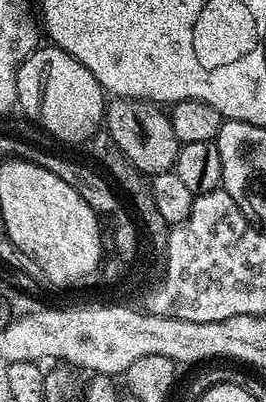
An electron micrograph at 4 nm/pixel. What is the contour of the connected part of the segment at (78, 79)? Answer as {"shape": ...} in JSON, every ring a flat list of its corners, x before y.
{"shape":[[53,43,43,44,24,59,16,87,17,108,23,109,44,132,51,133,58,141,67,141,70,145,77,141,86,143,103,128,108,97,102,84,84,63]]}

